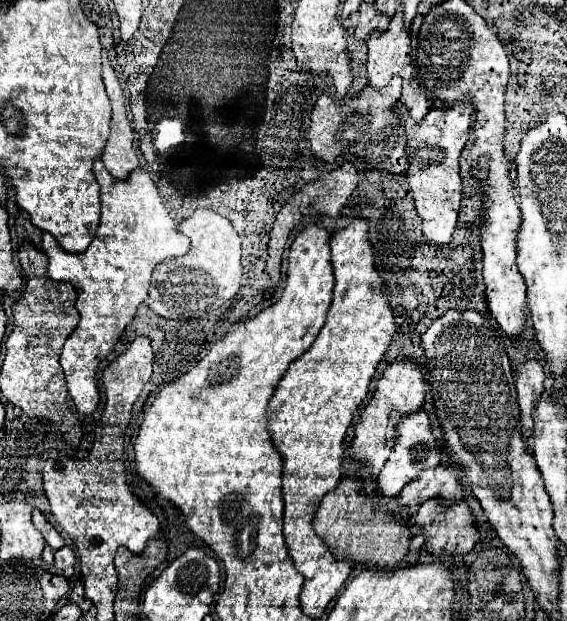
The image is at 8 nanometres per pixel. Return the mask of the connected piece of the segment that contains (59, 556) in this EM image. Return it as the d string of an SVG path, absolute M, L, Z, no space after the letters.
M65 545L59 551L55 551L55 567L57 569L65 569L65 567L73 567L75 565L75 551L73 547Z

